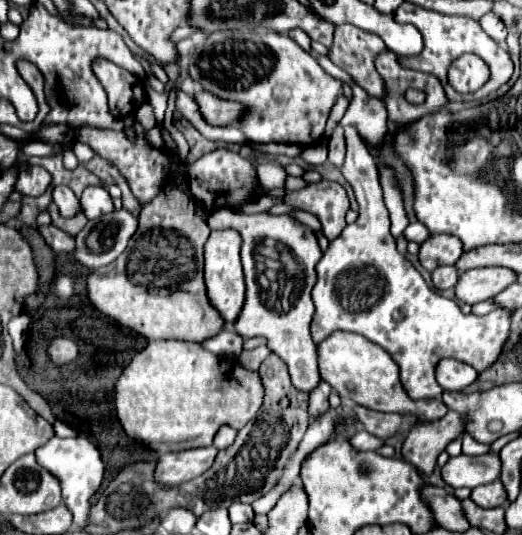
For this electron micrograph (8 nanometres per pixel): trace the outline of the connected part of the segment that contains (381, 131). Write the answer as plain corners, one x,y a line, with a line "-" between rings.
353,84
353,96
345,116
339,122
340,126
354,125
361,130
361,136
379,148
389,134
387,128
387,108
381,100
365,94
361,86

